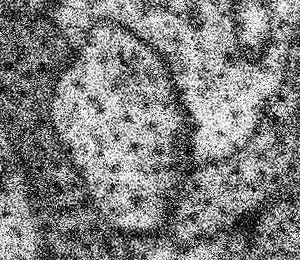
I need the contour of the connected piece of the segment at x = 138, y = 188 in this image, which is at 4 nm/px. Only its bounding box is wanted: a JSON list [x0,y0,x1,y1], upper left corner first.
[51,21,189,235]

